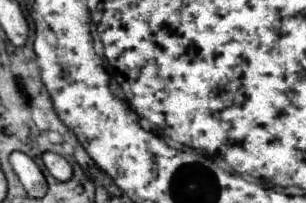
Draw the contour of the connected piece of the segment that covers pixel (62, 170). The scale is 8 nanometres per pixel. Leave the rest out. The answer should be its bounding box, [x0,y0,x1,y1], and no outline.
[42,152,72,182]

